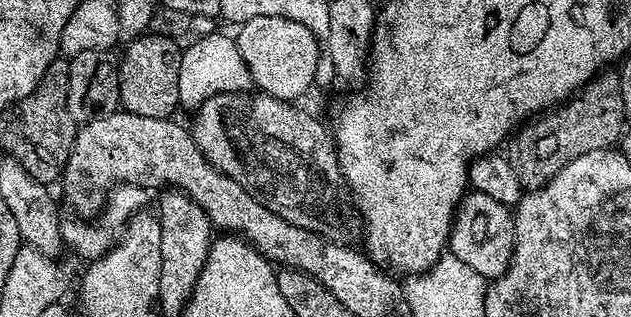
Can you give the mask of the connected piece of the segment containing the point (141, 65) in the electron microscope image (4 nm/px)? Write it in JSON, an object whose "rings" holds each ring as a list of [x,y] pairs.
{"rings":[[[146,32],[139,38],[128,43],[125,55],[119,58],[119,73],[121,76],[121,106],[135,116],[170,117],[179,106],[179,64],[181,63],[182,47],[171,40],[152,32]]]}

